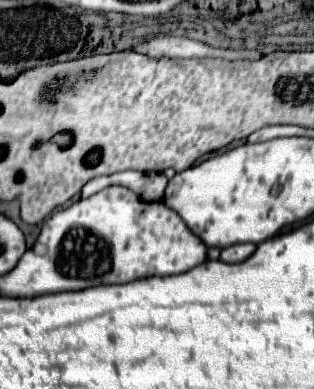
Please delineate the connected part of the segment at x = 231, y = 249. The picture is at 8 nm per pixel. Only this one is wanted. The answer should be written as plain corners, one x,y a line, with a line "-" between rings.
241,243
241,245
229,245
221,251
221,261
225,263
241,263
247,257
251,257
251,253
255,251
255,243

